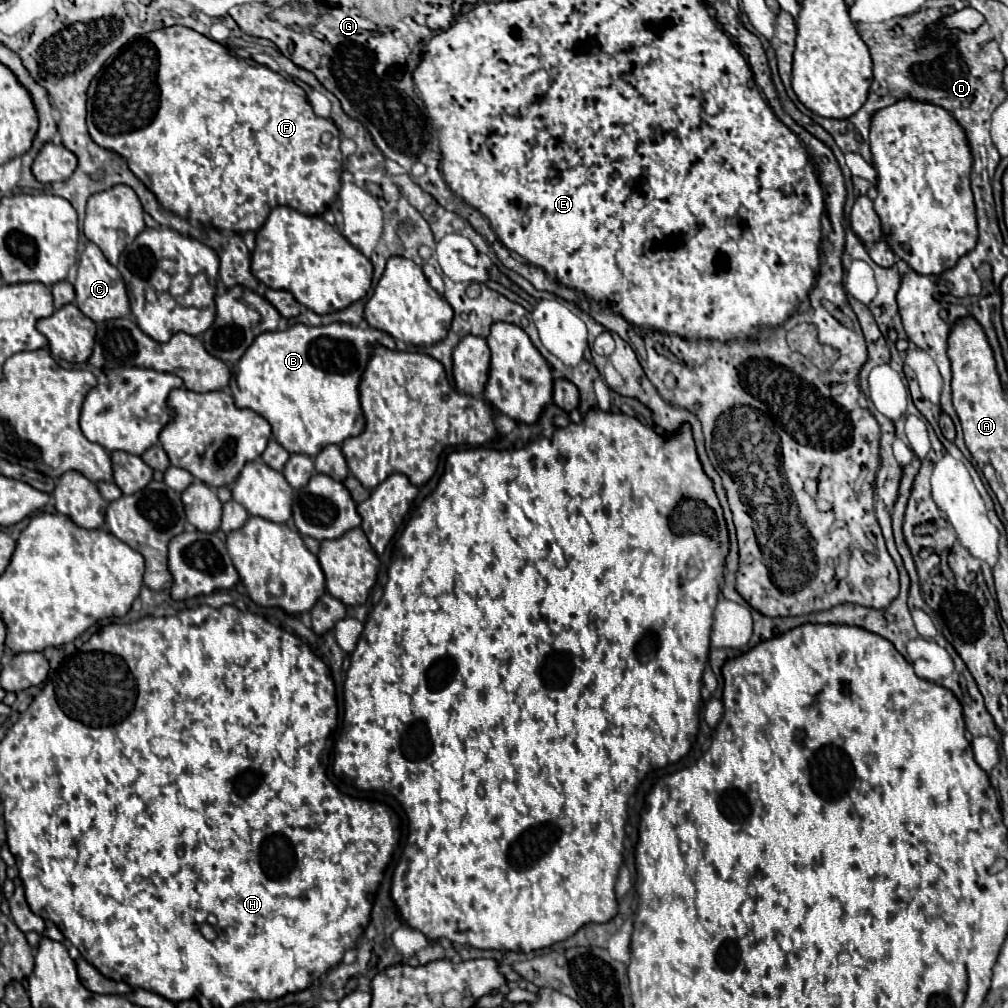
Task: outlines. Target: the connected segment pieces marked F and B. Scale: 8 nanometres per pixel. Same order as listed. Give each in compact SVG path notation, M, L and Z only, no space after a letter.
M167 27L159 31L151 31L137 41L129 43L123 47L117 55L105 61L103 69L99 75L91 81L89 91L87 91L87 129L91 139L109 151L115 151L121 155L131 173L149 189L155 193L159 203L173 215L181 219L191 219L191 221L201 221L201 223L211 223L217 229L223 231L233 231L233 233L245 233L245 231L259 231L271 213L271 209L279 205L293 207L295 211L303 215L321 215L329 203L335 199L341 183L341 173L343 173L343 155L339 153L339 129L331 119L317 117L307 103L305 91L297 87L291 79L277 75L269 67L263 67L255 63L253 59L241 59L237 57L231 49L225 45L207 39L205 35L189 29L189 27Z
M299 323L285 331L263 333L253 341L253 345L233 367L235 385L231 393L235 405L241 409L251 409L265 417L273 427L275 439L289 453L303 453L315 457L323 447L331 443L341 445L345 439L363 433L365 419L359 403L359 379L363 377L363 371L373 355L373 345L397 349L391 335L373 327L353 327L347 323L331 323L319 327Z

